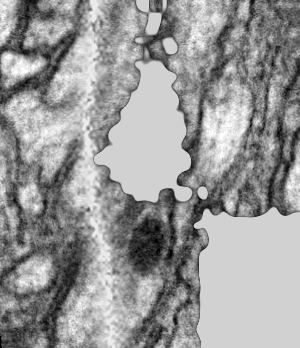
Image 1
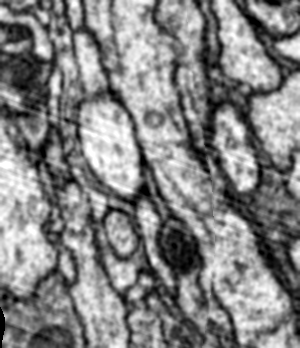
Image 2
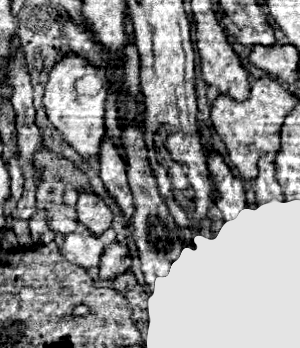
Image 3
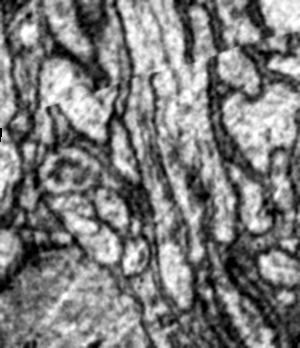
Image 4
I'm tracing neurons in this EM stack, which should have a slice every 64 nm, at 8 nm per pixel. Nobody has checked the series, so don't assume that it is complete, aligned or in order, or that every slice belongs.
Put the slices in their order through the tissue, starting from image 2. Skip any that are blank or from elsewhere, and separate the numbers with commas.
2, 1, 3, 4

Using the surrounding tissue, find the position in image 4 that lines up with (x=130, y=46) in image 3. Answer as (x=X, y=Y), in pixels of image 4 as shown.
(x=119, y=55)

